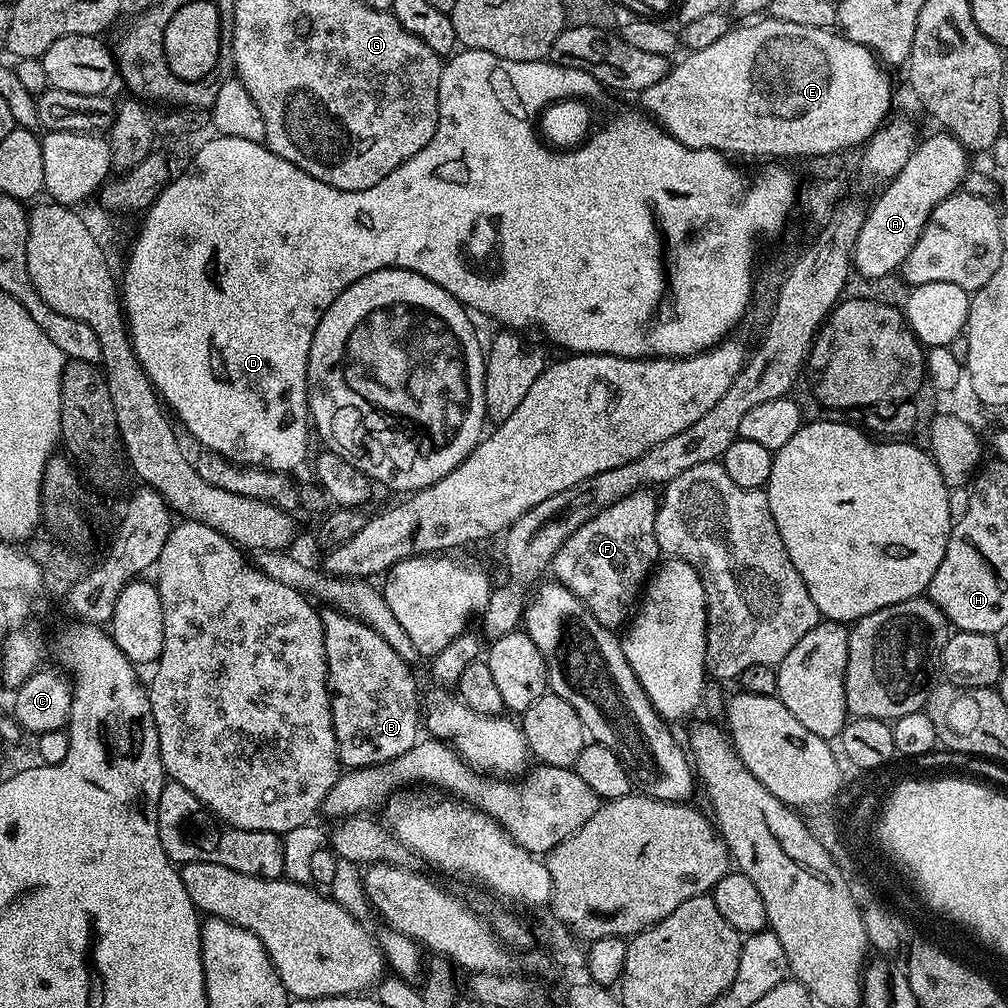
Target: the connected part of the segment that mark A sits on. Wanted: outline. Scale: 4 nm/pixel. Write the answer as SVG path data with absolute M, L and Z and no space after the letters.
M936 130L925 140L923 137L913 148L906 166L883 185L884 193L867 209L852 251L855 271L860 271L868 280L880 280L895 268L897 271L918 240L918 234L922 234L934 206L957 191L969 171L969 153L958 138L945 130Z

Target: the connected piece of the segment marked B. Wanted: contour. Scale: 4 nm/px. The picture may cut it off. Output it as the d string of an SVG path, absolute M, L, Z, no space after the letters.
M335 610L325 611L322 619L328 667L328 695L332 697L334 738L341 765L351 770L389 764L415 746L418 739L416 731L421 731L422 728L422 700L419 695L416 697L416 680L408 669L411 668L409 661L403 660L398 650L394 650L390 647L390 642L382 638L382 634L378 634L361 620Z

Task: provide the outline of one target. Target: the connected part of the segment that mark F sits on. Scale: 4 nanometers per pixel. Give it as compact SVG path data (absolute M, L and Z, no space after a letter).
M651 491L632 492L614 502L614 506L603 508L594 519L566 538L550 565L551 575L556 575L553 576L555 583L566 586L602 626L613 630L629 619L657 563L656 556L661 555L656 541L658 500L648 492Z

